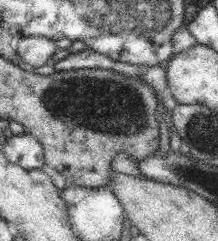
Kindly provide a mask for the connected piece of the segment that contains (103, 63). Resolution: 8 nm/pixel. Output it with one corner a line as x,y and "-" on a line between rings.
84,48
80,52
72,53
64,59
50,62
55,72
86,69
101,69
116,72
124,77
136,77
142,80
145,69
134,68
129,64
112,60
109,56
92,48

